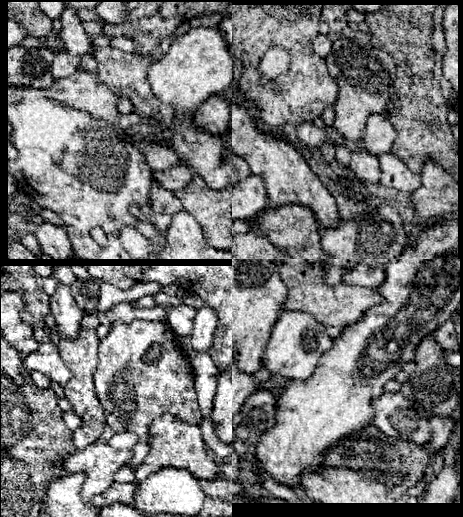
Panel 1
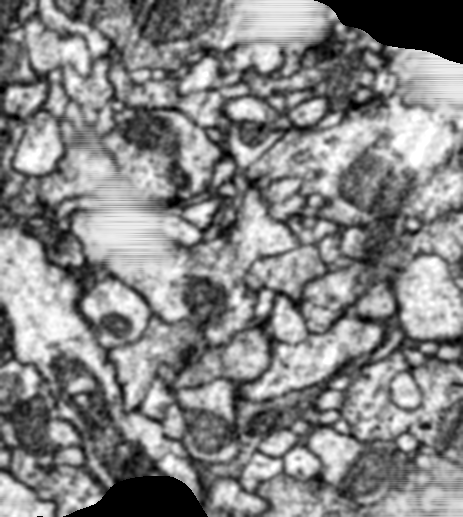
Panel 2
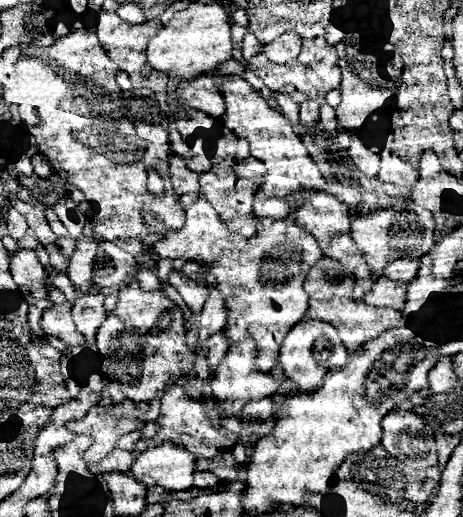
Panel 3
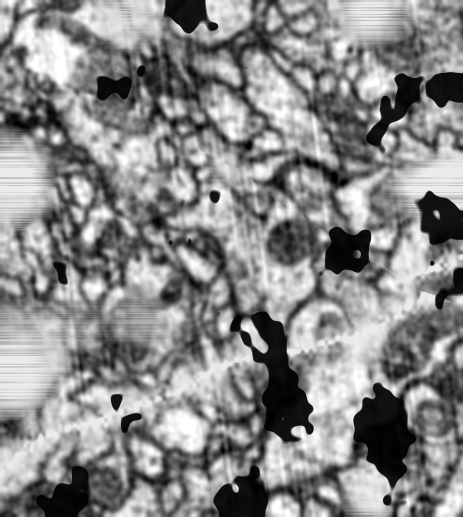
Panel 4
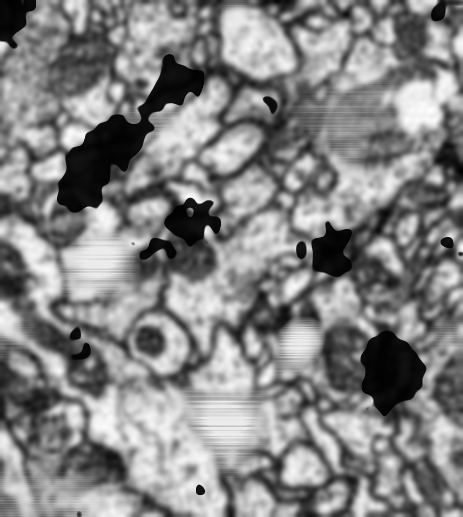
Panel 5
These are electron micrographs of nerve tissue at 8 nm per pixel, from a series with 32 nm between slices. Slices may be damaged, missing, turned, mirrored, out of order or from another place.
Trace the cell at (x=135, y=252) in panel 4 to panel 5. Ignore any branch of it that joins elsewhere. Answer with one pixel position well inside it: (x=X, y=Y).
(x=327, y=340)

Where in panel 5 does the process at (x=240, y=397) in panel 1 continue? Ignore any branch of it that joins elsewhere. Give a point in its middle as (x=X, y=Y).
(x=226, y=373)

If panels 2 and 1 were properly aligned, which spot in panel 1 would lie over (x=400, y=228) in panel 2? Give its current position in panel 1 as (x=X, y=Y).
(x=135, y=119)

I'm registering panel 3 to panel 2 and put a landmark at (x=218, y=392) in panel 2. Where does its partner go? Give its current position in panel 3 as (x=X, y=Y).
(x=362, y=236)

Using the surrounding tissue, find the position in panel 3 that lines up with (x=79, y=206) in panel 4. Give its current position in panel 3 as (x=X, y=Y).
(x=69, y=236)

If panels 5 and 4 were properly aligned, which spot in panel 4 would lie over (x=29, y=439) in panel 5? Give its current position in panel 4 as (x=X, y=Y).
(x=458, y=424)

